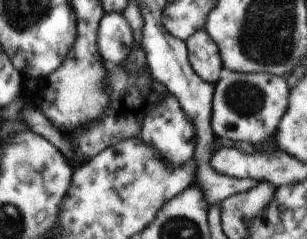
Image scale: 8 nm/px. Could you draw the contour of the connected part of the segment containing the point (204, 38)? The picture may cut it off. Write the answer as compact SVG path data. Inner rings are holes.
M203 28L194 32L186 40L188 57L194 71L207 82L214 85L222 73L222 58L217 43Z

